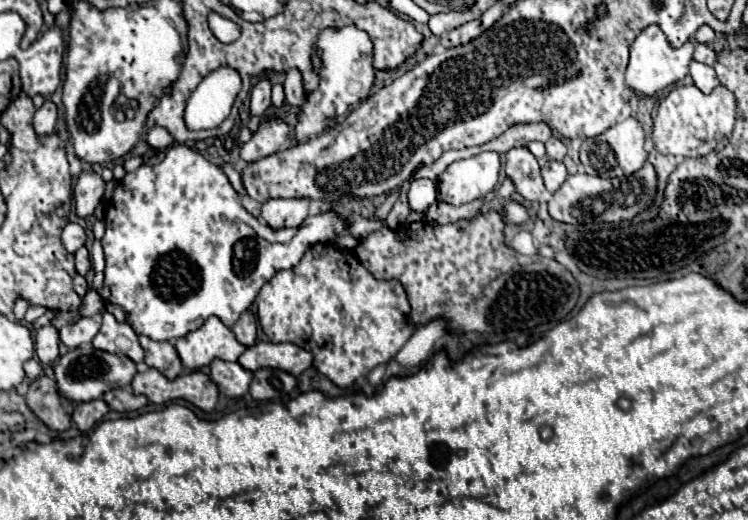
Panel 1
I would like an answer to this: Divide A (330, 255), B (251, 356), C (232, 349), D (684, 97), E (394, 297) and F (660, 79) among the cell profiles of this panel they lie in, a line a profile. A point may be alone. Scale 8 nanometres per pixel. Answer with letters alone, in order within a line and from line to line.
A E
B
C
D
F

